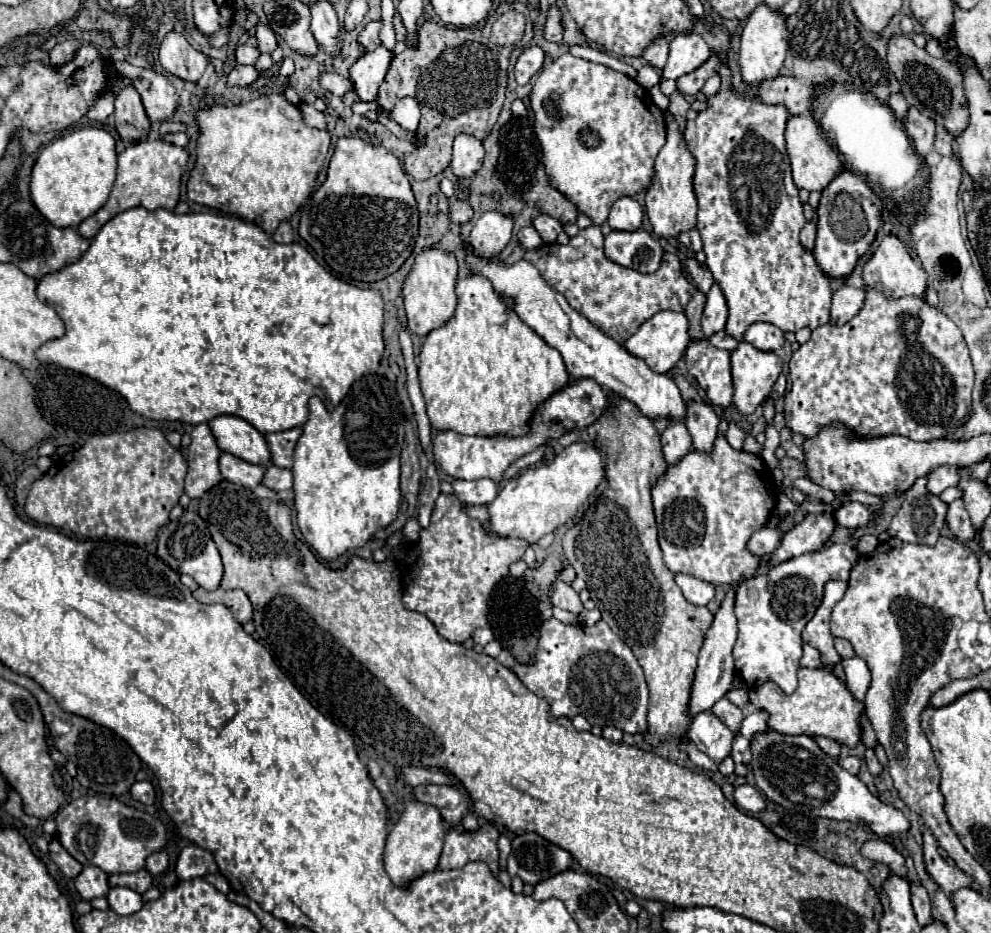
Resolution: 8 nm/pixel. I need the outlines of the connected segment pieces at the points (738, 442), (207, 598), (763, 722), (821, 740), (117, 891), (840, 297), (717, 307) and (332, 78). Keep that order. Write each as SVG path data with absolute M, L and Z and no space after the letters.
M731 421L728 426L726 438L729 444L737 450L743 449L743 441L747 433L740 429L735 422Z
M221 587L215 589L215 591L205 591L205 589L197 589L193 593L193 597L199 601L199 603L205 603L205 605L215 605L215 603L223 603L235 617L237 623L247 623L251 621L251 601L247 599L247 595L241 591L241 589L235 589L235 591L223 591Z
M765 711L749 713L749 715L743 719L739 731L743 733L743 737L753 739L755 733L759 733L759 731L769 731L769 727L767 727L767 719L769 719L769 715L767 715Z
M815 737L815 741L817 741L817 745L821 747L823 753L831 755L831 759L839 759L841 745L839 745L837 741L833 741L833 739L825 739L825 737Z
M111 887L107 893L109 907L119 915L131 915L143 907L143 899L137 891L125 887Z
M843 285L841 289L837 289L833 293L833 301L831 301L831 309L829 309L829 313L831 313L829 323L843 325L843 323L851 321L863 307L863 299L865 299L863 289L855 289L849 285Z
M715 283L707 293L707 303L705 303L703 321L701 321L705 339L715 335L717 331L723 331L725 321L727 321L727 303L725 303L725 297L723 297L719 285Z
M325 71L325 73L321 73L321 75L319 75L319 83L321 83L323 89L327 89L327 91L331 91L333 95L339 95L339 97L341 97L345 91L351 91L351 89L353 89L351 79L349 79L349 77L343 77L343 75L335 73L335 71Z

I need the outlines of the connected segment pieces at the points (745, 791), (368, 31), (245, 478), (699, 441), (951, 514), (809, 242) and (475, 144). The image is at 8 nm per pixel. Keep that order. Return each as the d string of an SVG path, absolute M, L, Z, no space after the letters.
M739 785L739 787L735 787L735 803L741 809L751 811L751 813L757 813L757 811L763 811L765 809L763 795L753 785Z
M371 21L361 33L359 33L359 43L363 45L363 51L371 51L375 49L381 41L379 41L379 21Z
M221 453L219 471L221 471L221 477L227 479L229 483L253 489L253 487L257 487L261 483L265 467L251 465L247 461L239 459L239 457L233 457L231 453Z
M689 401L685 403L685 407L687 407L685 425L693 437L693 447L699 451L711 451L719 429L717 413L709 403Z
M955 499L949 509L947 509L947 525L951 529L951 533L959 539L959 541L969 541L975 537L975 529L969 521L969 513L963 507L961 499Z
M807 221L805 227L803 227L803 231L801 231L801 245L805 249L809 249L809 251L813 247L813 243L815 243L815 229L817 229L815 221Z
M457 135L453 143L453 159L451 159L451 169L455 177L461 179L477 173L483 165L483 155L485 149L479 139L475 139L473 135Z

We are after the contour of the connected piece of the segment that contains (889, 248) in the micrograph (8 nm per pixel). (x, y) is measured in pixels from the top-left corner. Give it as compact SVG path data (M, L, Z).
M885 235L883 241L879 243L879 247L875 249L875 253L869 257L869 261L863 267L863 281L865 285L873 287L875 291L899 299L905 295L917 295L923 297L925 287L927 287L927 273L923 271L921 263L913 261L911 255L905 251L903 243L895 237L895 235Z

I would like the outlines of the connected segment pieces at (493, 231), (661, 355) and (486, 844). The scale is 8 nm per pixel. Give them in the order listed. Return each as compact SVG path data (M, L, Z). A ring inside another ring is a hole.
M499 211L483 213L475 223L467 241L477 255L495 257L509 245L513 235L513 225L515 219L509 215L503 215Z
M659 311L653 319L645 321L635 335L631 335L625 341L625 349L635 355L645 359L645 363L655 371L655 373L667 373L685 353L685 349L691 343L689 335L689 319L685 317L683 311ZM661 335L661 337L659 337Z
M485 825L473 833L457 833L449 829L445 835L443 853L439 859L439 869L457 869L469 861L485 861L489 869L497 875L499 871L499 851L497 851L499 831L493 825Z

